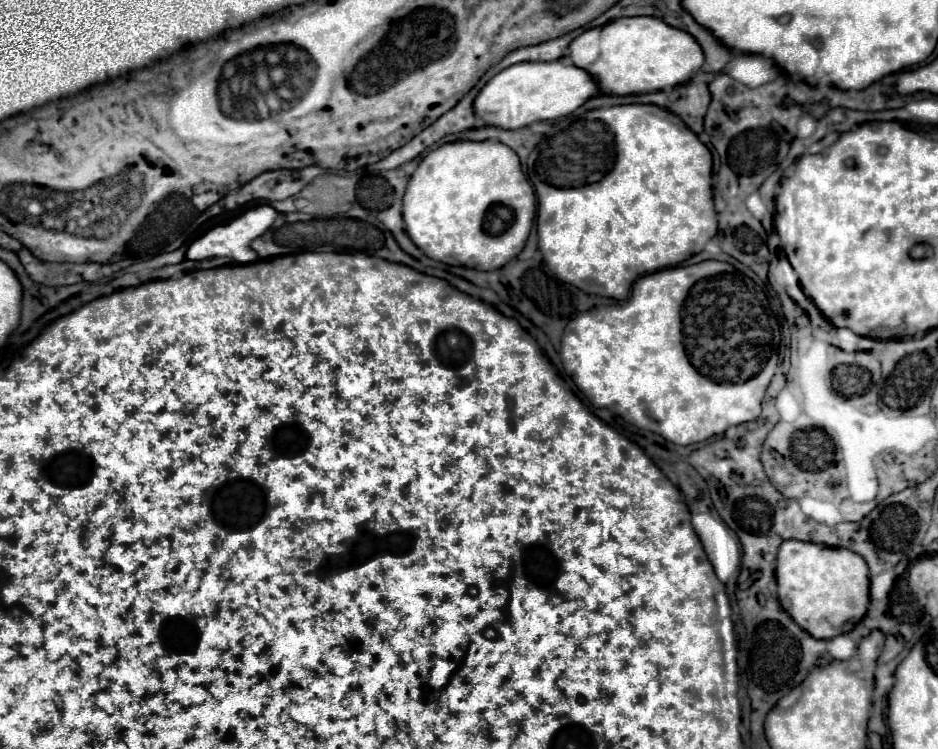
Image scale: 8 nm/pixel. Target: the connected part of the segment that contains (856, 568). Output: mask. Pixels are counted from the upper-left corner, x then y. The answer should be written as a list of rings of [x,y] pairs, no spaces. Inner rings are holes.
[[[785,540],[777,550],[777,596],[785,612],[813,638],[829,640],[855,628],[869,604],[869,568],[847,548]]]

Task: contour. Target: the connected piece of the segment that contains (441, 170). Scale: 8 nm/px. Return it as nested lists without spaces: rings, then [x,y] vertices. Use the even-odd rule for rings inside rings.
[[[449,142],[431,150],[409,178],[403,200],[407,236],[429,258],[479,270],[497,270],[515,258],[531,232],[535,218],[535,192],[521,172],[519,156],[501,142]]]

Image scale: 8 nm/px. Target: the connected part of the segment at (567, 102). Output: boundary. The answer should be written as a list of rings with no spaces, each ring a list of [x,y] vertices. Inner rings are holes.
[[[523,62],[501,70],[479,90],[473,100],[473,114],[487,126],[519,130],[537,120],[555,120],[567,116],[595,94],[597,86],[593,78],[571,62]]]

